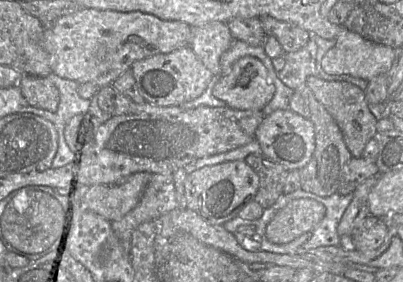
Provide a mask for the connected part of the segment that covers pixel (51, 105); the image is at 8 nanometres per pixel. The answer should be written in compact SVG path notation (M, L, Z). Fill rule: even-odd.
M23 75L18 86L31 106L56 111L59 103L59 91L46 77Z

